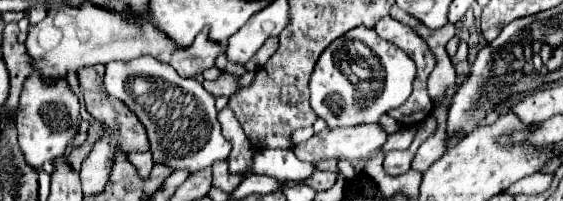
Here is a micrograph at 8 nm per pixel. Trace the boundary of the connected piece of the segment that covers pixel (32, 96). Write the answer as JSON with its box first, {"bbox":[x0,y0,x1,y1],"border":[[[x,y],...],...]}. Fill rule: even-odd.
{"bbox":[16,72,78,168],"border":[[[34,72],[30,74],[30,78],[26,78],[20,94],[16,126],[20,150],[24,152],[24,158],[32,168],[40,168],[44,162],[64,154],[66,144],[78,130],[78,110],[78,98],[70,92],[66,80],[60,80],[54,86],[44,86]]]}

